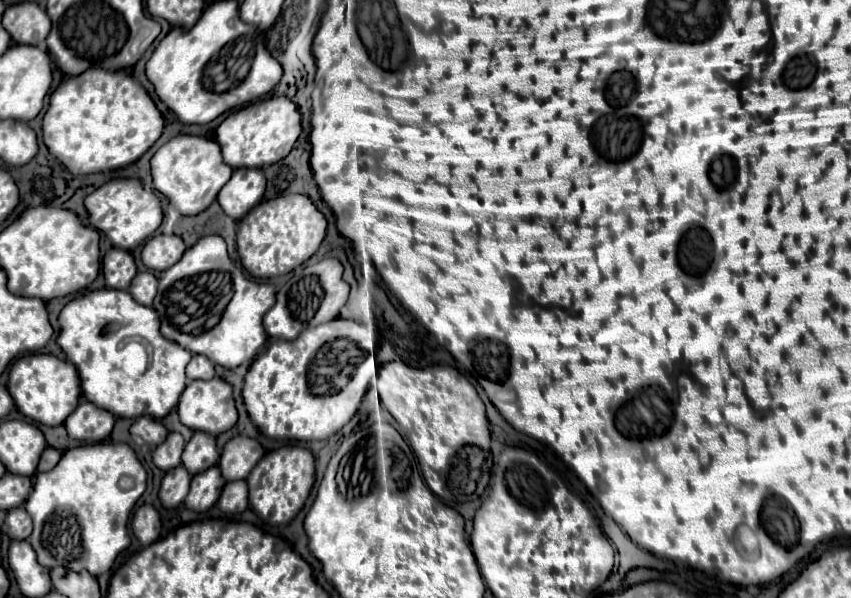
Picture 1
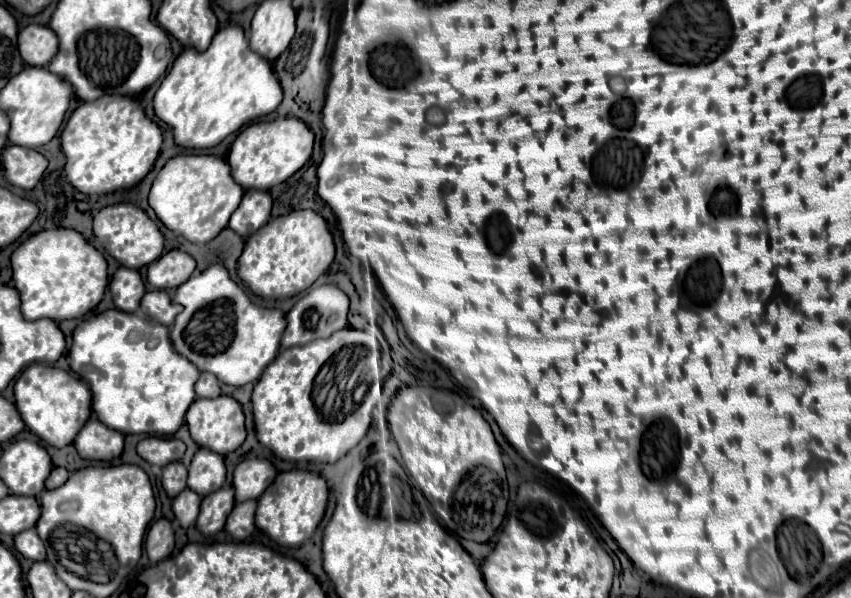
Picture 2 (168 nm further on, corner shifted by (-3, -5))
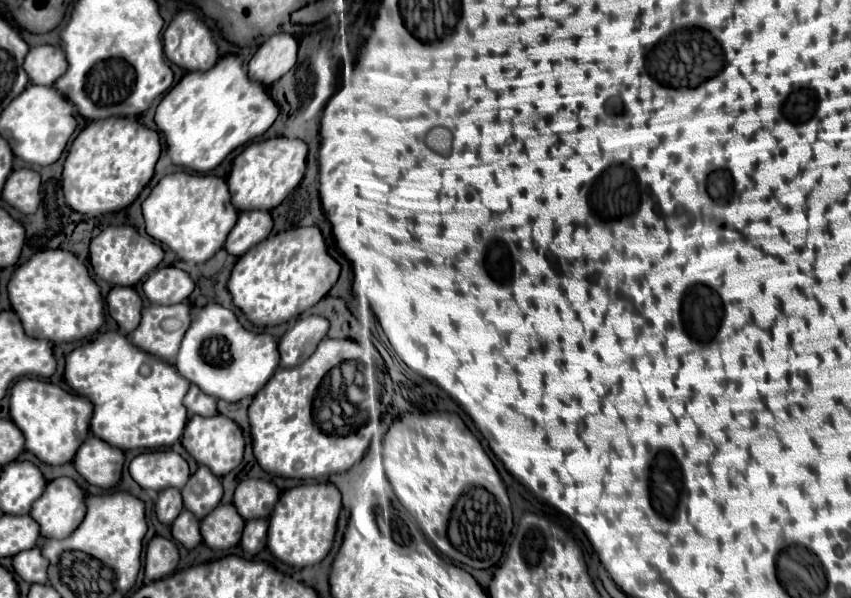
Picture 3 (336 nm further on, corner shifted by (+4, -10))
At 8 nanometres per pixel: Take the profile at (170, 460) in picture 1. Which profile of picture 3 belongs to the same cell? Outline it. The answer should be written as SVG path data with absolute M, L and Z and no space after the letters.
M165 489L159 493L155 513L161 523L173 525L173 521L177 519L177 513L181 513L181 509L183 509L183 499L177 489Z

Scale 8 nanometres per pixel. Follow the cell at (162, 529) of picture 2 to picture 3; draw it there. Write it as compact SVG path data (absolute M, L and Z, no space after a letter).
M153 537L145 551L145 577L149 581L159 581L175 573L179 563L179 553L175 545L165 537Z

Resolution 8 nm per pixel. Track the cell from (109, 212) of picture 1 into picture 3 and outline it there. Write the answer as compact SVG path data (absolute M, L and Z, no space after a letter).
M119 225L119 227L107 227L103 229L93 241L91 241L91 255L89 255L91 267L97 277L111 285L123 285L123 287L135 287L145 275L157 269L157 265L163 261L163 249L137 235L135 227Z

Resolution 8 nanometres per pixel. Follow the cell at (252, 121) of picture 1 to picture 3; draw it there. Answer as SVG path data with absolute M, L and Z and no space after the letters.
M273 137L267 141L251 143L241 155L235 157L227 185L237 211L271 211L279 207L285 197L301 183L307 163L307 145L297 139Z

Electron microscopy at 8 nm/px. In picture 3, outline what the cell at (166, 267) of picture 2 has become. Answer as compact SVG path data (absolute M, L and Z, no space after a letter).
M163 267L163 269L155 269L147 277L147 281L143 283L143 293L151 303L175 305L185 301L191 295L193 287L195 283L185 271L177 267Z

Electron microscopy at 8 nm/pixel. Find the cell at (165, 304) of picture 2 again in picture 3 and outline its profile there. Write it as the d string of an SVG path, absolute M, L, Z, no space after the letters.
M179 303L179 305L149 305L143 309L143 319L139 327L131 333L131 343L139 347L141 351L155 355L157 359L175 365L175 355L181 345L181 337L185 337L185 329L189 329L191 321L191 305Z

